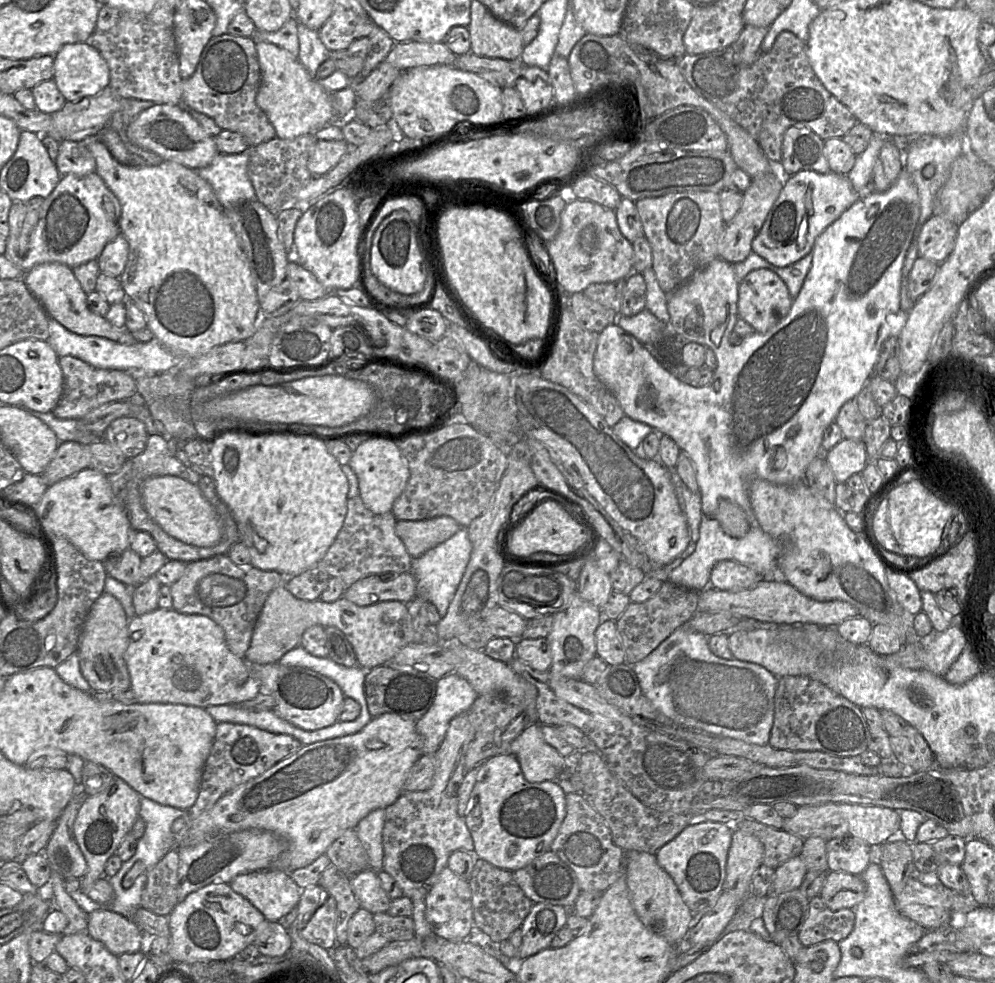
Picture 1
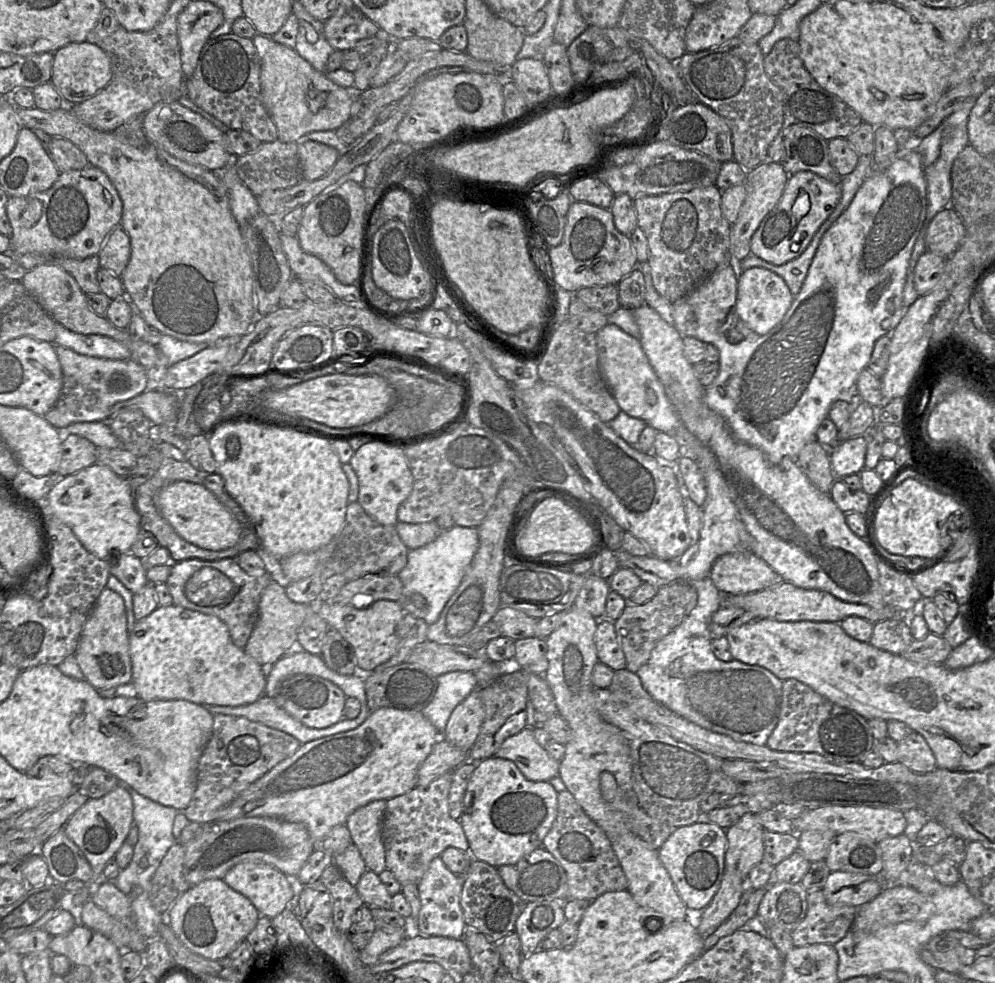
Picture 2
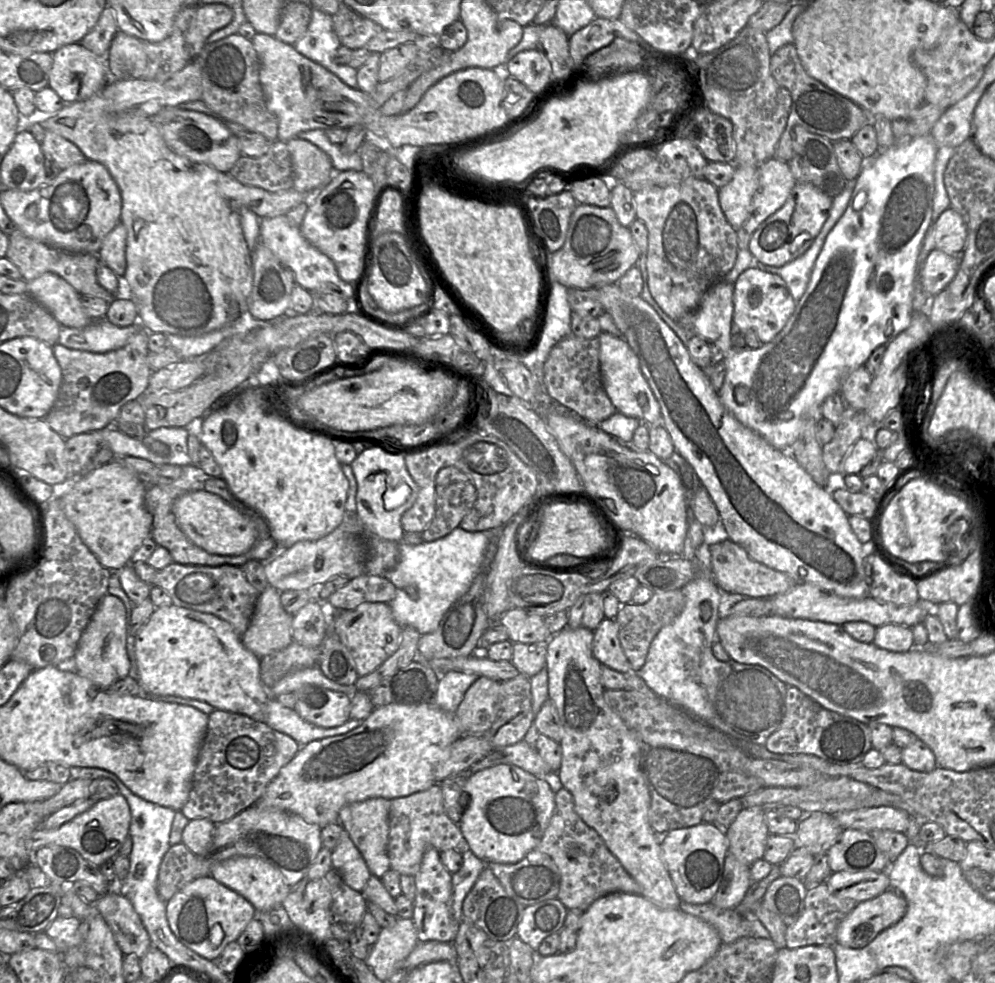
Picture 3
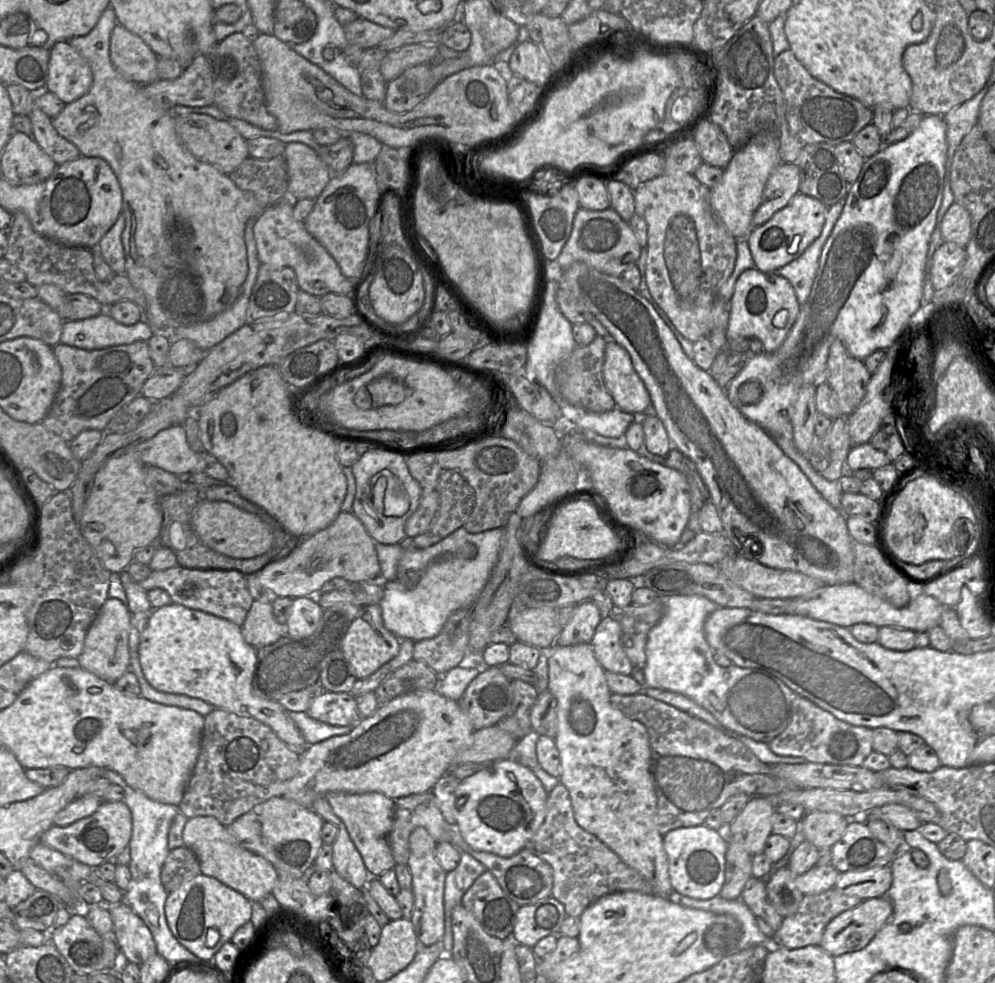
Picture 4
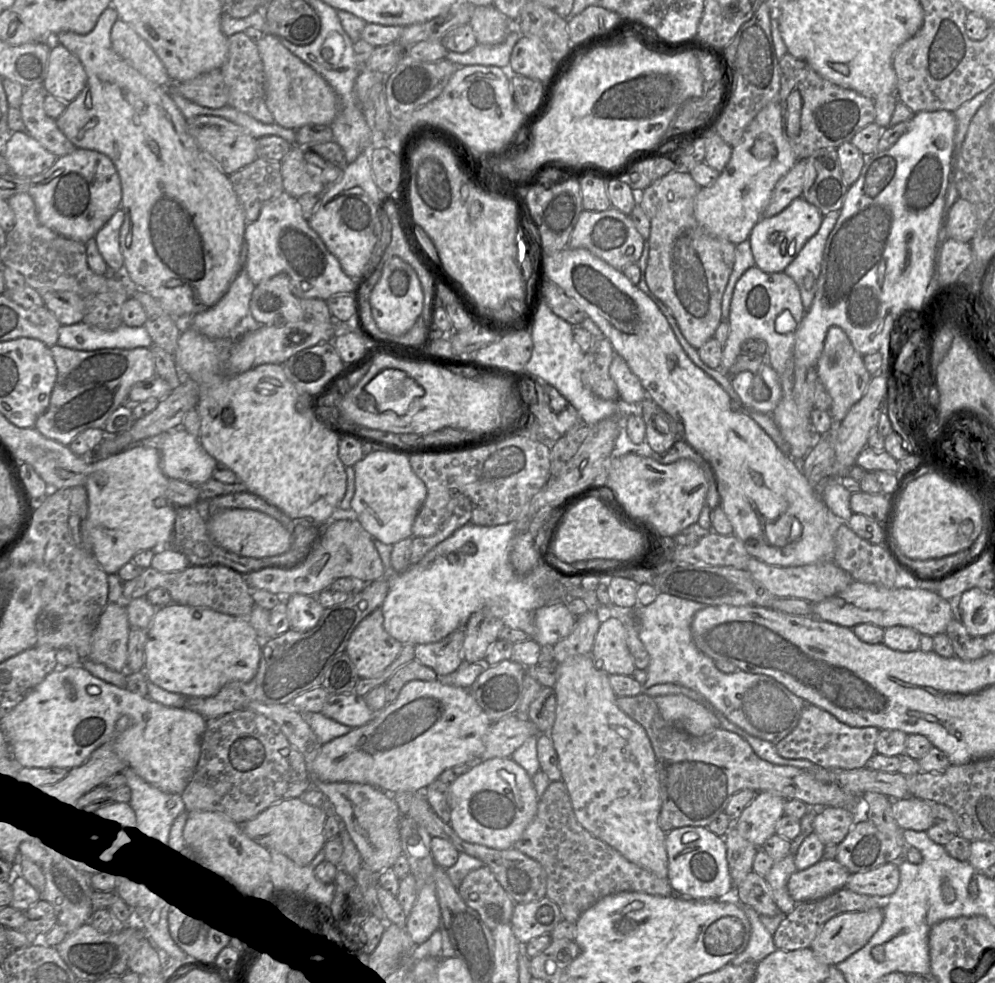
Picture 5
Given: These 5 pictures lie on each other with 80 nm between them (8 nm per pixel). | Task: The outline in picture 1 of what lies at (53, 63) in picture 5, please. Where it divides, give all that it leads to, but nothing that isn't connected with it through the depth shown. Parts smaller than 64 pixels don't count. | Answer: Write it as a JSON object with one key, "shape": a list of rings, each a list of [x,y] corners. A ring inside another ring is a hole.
{"shape":[[[87,42],[66,44],[53,57],[52,79],[67,102],[94,96],[110,86],[107,62]]]}

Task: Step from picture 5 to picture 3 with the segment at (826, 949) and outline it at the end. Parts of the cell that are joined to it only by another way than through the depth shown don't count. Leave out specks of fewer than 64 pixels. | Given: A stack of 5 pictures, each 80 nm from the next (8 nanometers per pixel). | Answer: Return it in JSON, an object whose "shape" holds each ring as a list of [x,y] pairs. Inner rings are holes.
{"shape":[[[893,889],[860,902],[838,925],[836,944],[852,949],[864,948],[880,932],[899,922],[906,911],[906,899]]]}

